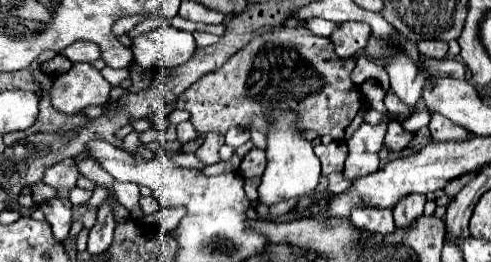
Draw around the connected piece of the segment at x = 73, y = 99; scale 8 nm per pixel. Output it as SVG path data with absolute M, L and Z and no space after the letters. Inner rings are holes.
M74 64L52 86L52 106L60 114L75 115L88 106L110 100L110 82L92 64Z

